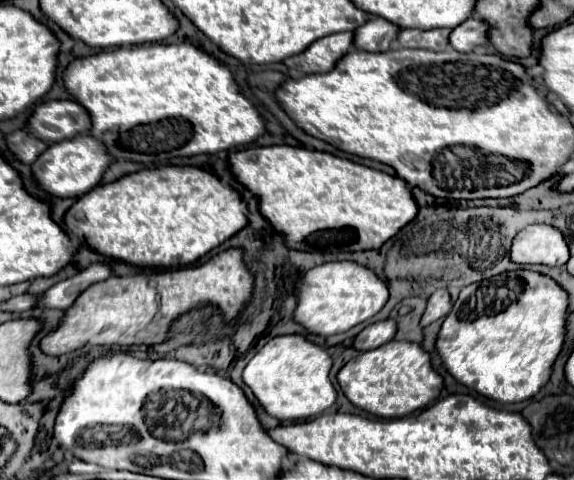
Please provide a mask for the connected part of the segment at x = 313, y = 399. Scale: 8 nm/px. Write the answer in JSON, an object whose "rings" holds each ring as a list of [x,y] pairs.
{"rings":[[[299,334],[271,338],[243,368],[243,382],[257,404],[277,420],[309,420],[335,404],[337,390],[329,378],[331,356],[325,348],[305,340]]]}

